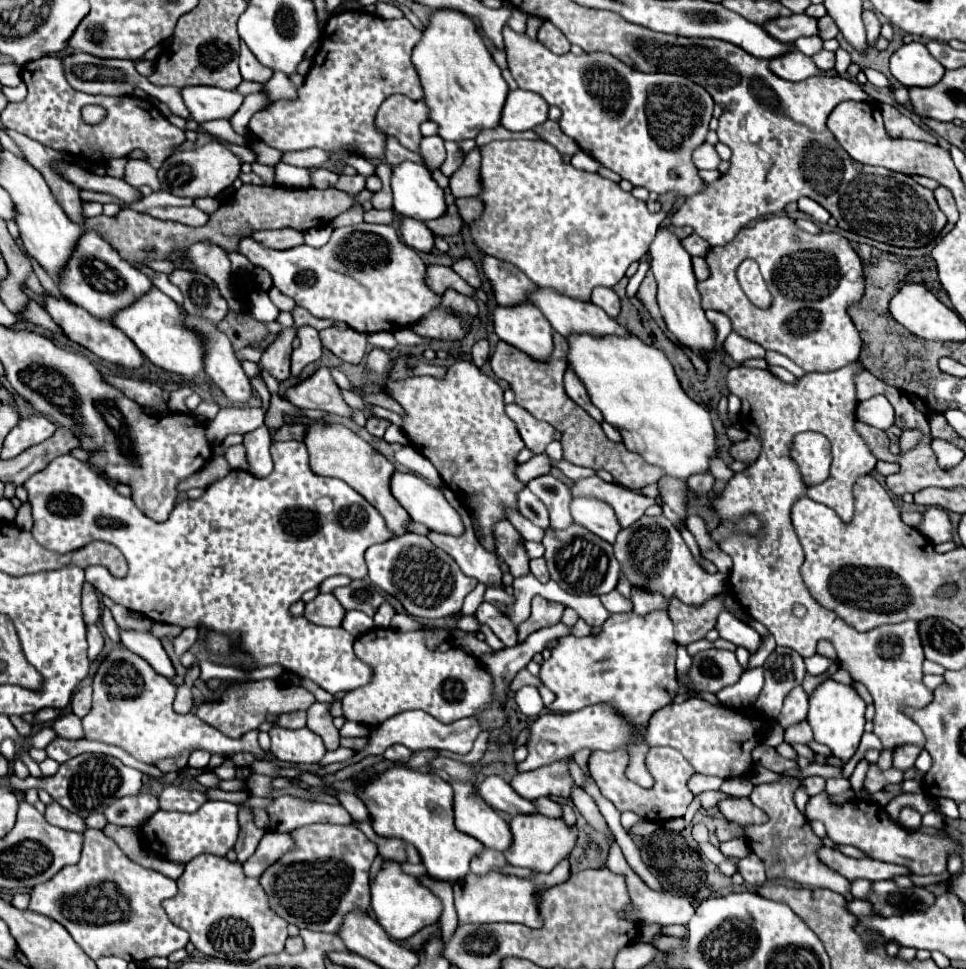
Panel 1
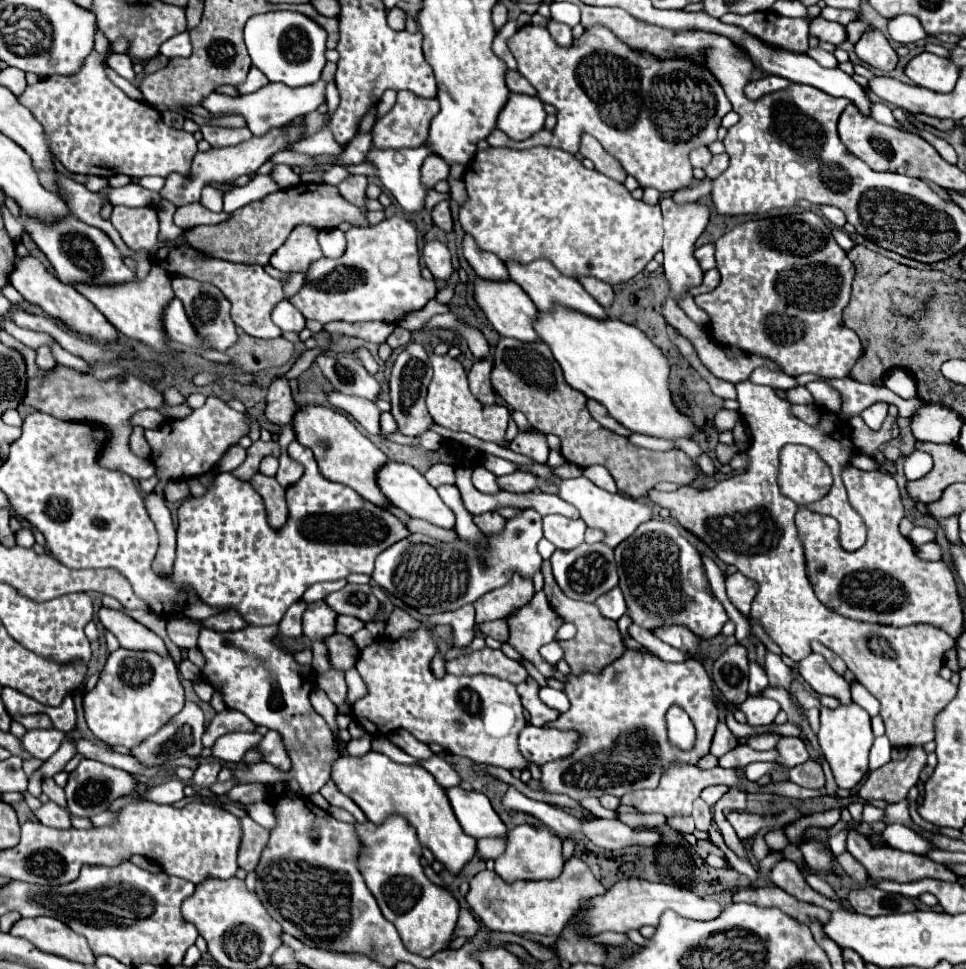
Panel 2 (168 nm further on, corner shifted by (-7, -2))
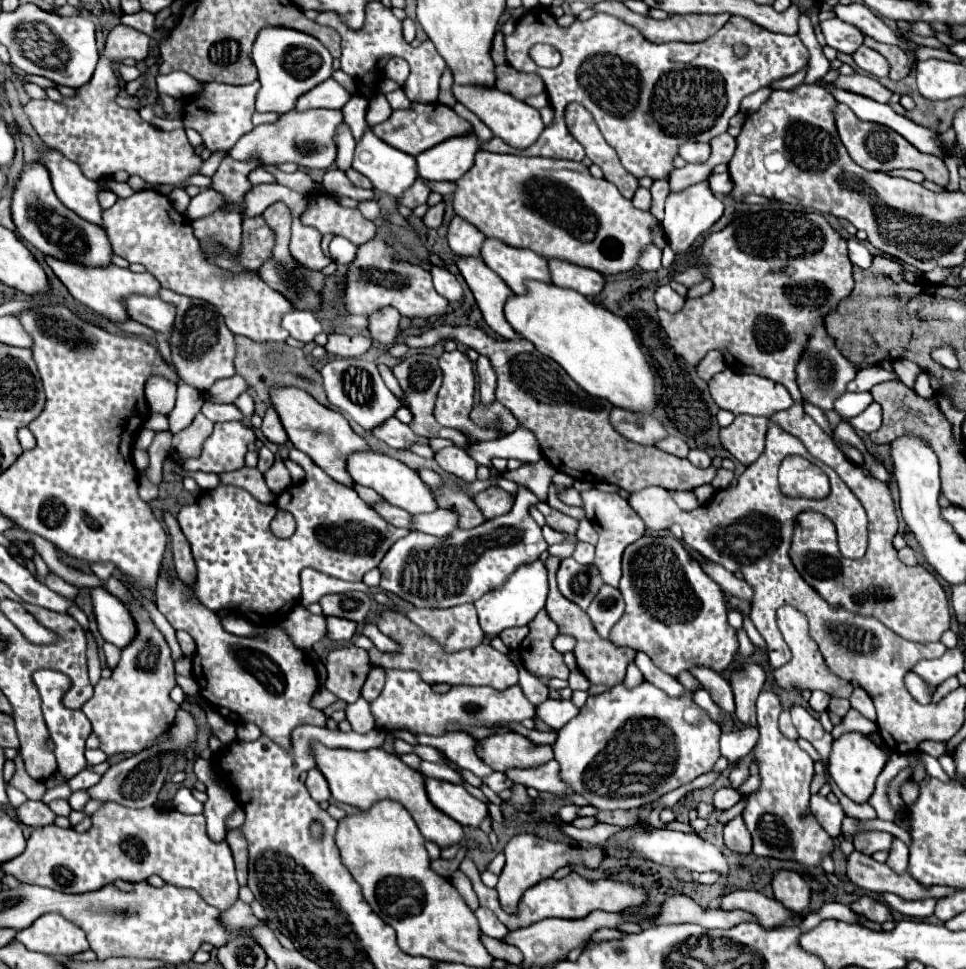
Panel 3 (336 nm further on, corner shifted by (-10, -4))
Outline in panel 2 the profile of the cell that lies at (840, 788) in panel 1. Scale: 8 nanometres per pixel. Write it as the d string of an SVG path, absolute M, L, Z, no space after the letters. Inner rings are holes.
M855 701L839 705L837 709L821 707L821 729L817 733L817 739L827 763L831 765L837 785L841 789L853 789L867 775L867 755L875 739L871 731L869 713L863 707L859 707Z

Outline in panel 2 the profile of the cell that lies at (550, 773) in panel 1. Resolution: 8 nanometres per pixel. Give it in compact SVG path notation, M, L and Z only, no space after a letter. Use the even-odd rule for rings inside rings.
M625 649L619 659L599 673L569 673L563 685L571 709L551 725L575 729L583 733L583 739L573 755L541 767L541 787L547 793L563 793L581 801L585 797L601 797L603 793L621 797L629 793L629 789L657 789L661 769L669 761L697 763L699 757L709 753L719 711L713 703L713 681L695 659L669 663L651 651ZM673 703L683 707L697 727L697 745L693 753L673 749L667 741L665 713ZM645 743L653 747L645 749ZM621 745L631 749L621 749Z

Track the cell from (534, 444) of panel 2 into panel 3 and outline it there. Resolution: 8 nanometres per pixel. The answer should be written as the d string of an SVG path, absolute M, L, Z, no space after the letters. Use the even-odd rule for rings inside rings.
M540 459L538 463L526 463L512 473L502 473L502 477L514 481L516 485L522 485L522 487L530 489L542 503L546 503L548 487L552 483L554 473L556 471L552 467L548 467L546 459Z

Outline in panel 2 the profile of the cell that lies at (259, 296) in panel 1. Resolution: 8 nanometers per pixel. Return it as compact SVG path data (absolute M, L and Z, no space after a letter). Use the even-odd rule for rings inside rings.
M279 301L271 311L271 319L281 331L299 333L305 327L305 317L289 301Z

